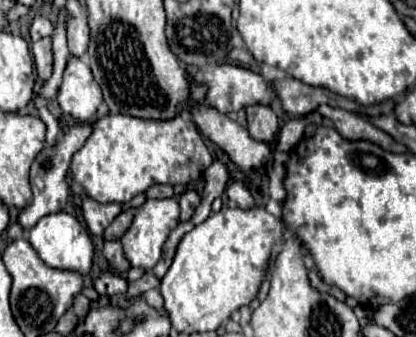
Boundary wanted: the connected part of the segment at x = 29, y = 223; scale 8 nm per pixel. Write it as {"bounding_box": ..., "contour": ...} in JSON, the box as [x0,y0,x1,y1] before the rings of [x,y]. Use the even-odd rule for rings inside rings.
{"bounding_box":[17,124,91,230],"contour":[[[75,124],[69,126],[67,132],[63,132],[55,146],[45,146],[39,156],[35,158],[33,166],[31,166],[31,188],[33,188],[33,202],[23,208],[17,216],[17,222],[23,226],[23,230],[29,230],[37,224],[39,218],[53,214],[53,212],[61,212],[69,200],[69,186],[65,182],[69,166],[71,166],[71,156],[83,146],[83,140],[87,140],[87,136],[91,134],[91,124]]]}

